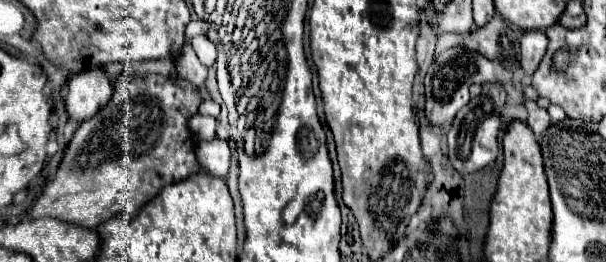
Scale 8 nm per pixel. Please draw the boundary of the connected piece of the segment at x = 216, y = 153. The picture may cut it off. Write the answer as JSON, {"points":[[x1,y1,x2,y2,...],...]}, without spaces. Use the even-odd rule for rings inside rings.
{"points":[[222,139,200,141,196,147,196,157,200,167,212,177,226,179,230,169,230,145]]}

